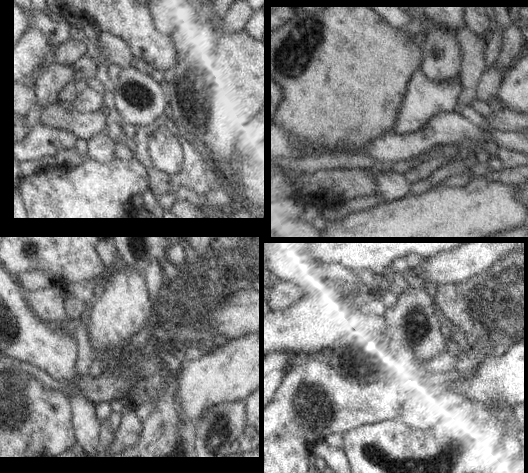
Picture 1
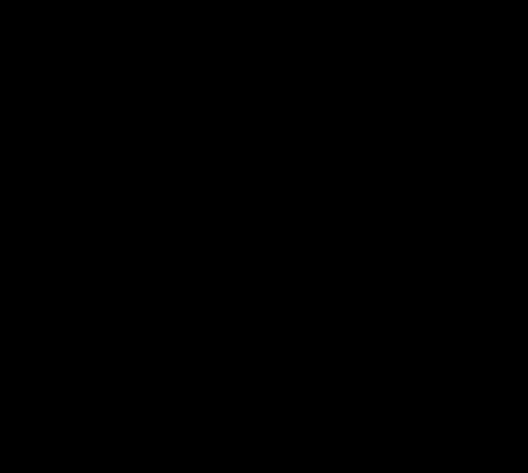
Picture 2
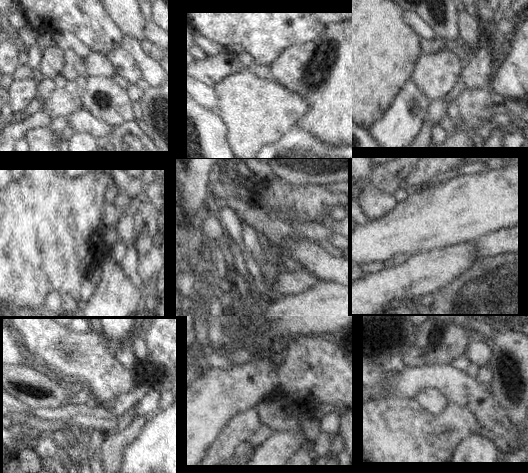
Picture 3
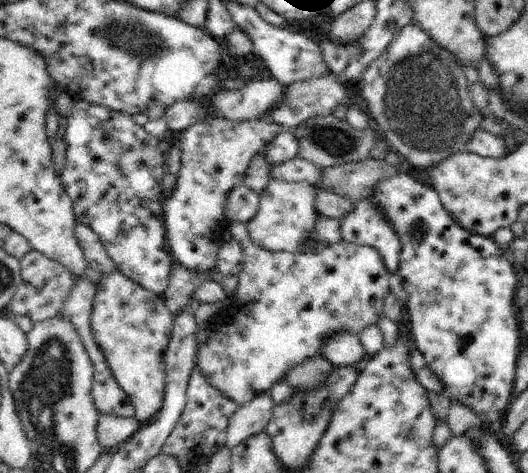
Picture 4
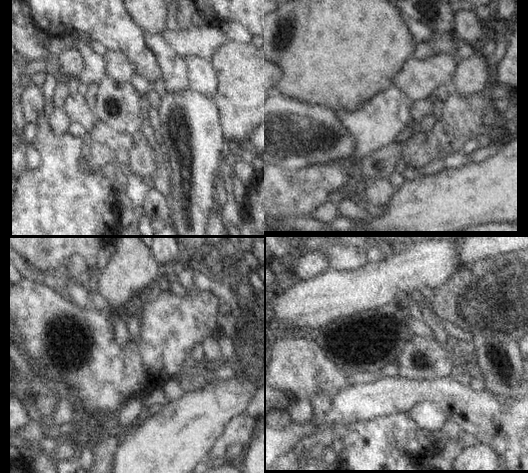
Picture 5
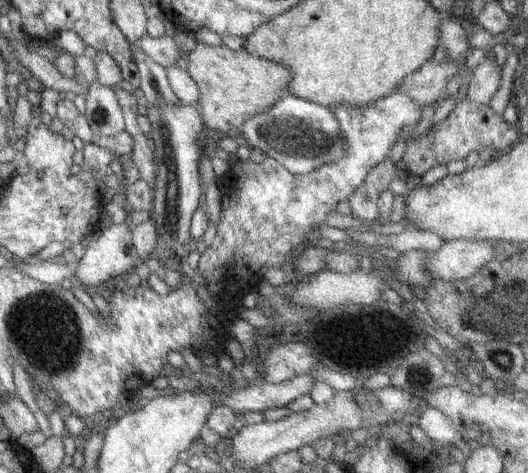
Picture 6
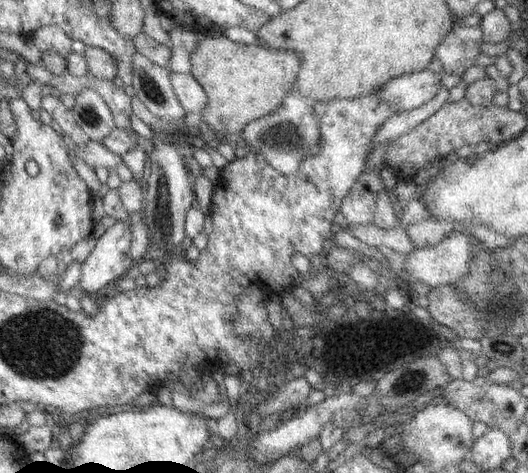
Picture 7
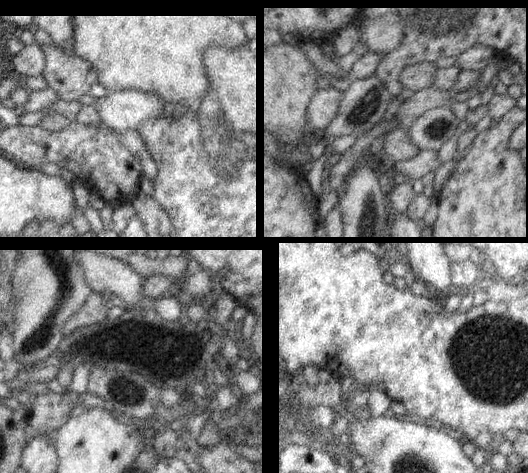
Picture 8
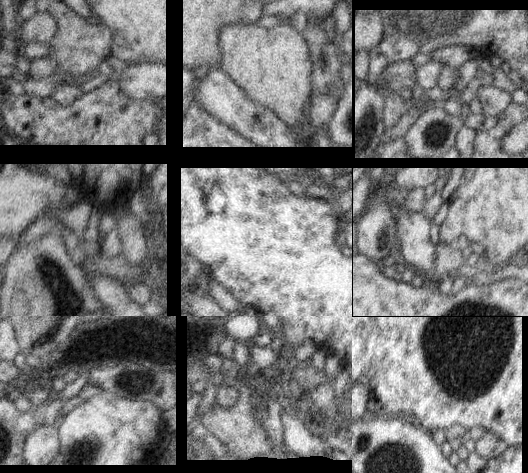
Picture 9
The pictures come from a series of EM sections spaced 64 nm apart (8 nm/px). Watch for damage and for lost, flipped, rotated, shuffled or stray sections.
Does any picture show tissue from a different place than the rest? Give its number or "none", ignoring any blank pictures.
4

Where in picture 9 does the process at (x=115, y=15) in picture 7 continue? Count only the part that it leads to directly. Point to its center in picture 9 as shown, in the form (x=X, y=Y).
(x=364, y=31)

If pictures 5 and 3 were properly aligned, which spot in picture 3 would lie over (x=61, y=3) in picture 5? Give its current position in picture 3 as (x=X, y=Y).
(x=47, y=1)

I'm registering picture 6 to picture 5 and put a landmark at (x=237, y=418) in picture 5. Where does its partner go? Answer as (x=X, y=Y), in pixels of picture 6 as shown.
(x=222, y=412)

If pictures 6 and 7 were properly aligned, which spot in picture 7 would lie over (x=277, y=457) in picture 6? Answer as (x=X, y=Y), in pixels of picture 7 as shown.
(x=274, y=468)

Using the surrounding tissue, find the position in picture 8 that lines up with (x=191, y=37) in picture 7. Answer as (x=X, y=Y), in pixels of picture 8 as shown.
(x=318, y=50)

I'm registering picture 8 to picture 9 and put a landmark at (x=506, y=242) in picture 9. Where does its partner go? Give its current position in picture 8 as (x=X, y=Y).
(x=520, y=250)

